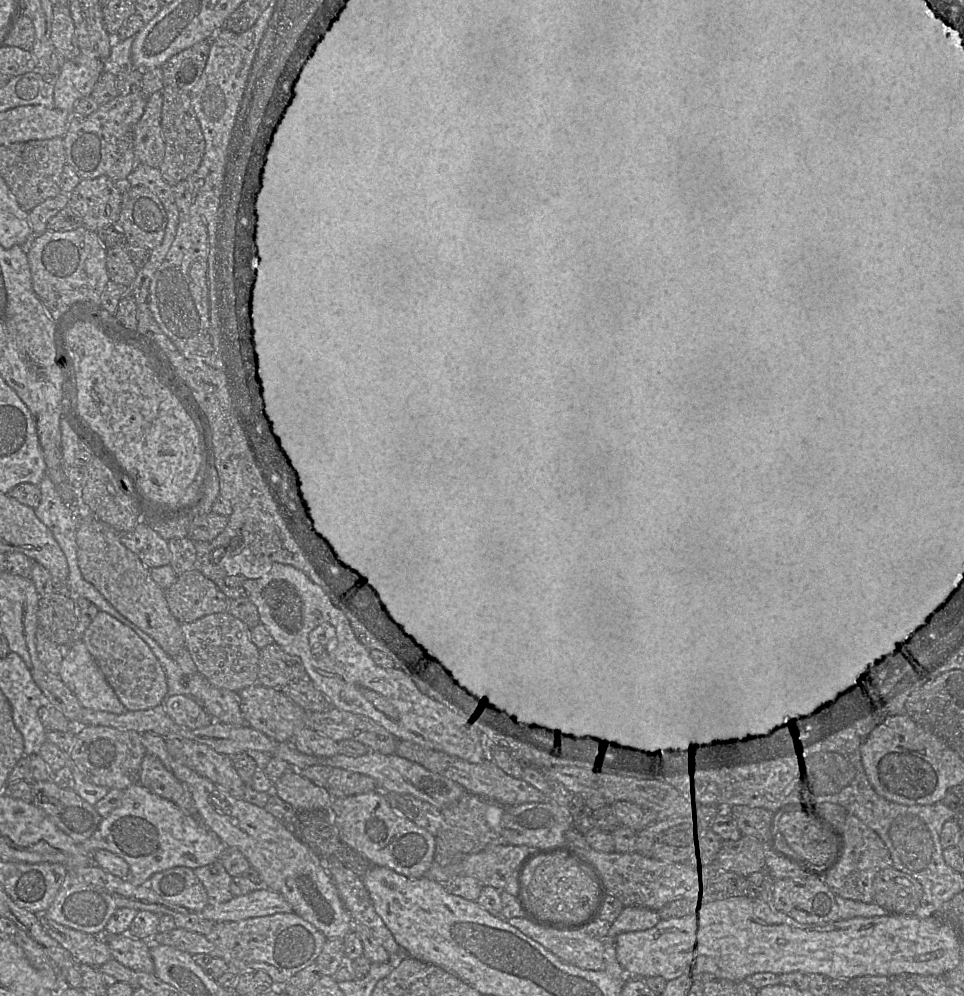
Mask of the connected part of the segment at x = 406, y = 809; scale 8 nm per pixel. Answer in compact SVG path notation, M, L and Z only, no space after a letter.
M394 792L385 793L391 807L417 826L429 831L435 837L444 825L441 810L411 795Z

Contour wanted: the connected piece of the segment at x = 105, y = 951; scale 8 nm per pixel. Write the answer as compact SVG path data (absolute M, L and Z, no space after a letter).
M36 912L45 931L80 963L98 968L108 962L111 952L100 935L92 935L59 924L48 918L45 912Z

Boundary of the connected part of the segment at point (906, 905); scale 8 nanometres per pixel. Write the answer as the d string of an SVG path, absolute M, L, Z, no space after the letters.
M894 866L880 870L873 882L874 900L887 914L913 915L922 898L921 884Z

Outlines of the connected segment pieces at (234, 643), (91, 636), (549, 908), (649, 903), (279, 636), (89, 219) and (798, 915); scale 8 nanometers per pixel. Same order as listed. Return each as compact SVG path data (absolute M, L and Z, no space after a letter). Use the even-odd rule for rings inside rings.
M229 613L207 615L195 622L181 624L185 647L198 673L213 686L239 692L258 682L259 650L250 639L250 628Z
M99 611L82 640L126 710L146 710L163 702L168 689L165 671L150 647L131 628Z
M564 855L536 857L522 876L522 898L527 910L542 921L580 924L595 911L598 888L594 879L573 859Z
M573 828L565 833L564 842L565 844L559 845L559 847L584 856L596 866L603 878L608 894L619 899L624 907L639 906L658 911L673 900L692 899L698 893L712 889L709 867L694 867L687 863L664 862L638 852L599 852L592 849L585 836Z
M273 563L254 566L245 578L242 587L256 606L260 623L284 652L300 658L307 678L327 697L332 707L372 719L398 741L413 742L471 763L491 759L493 745L477 728L476 721L424 695L404 671L377 665L356 637L344 612L302 571ZM363 687L387 698L398 710L399 718L393 720L377 710L361 694Z
M108 176L82 179L69 194L68 207L80 215L84 226L97 232L116 225L122 205L122 195Z
M810 874L810 876L803 878L783 878L775 881L772 887L771 902L770 905L779 911L782 911L794 918L800 923L814 924L814 923L827 923L842 920L842 911L838 905L838 898L842 898L837 895L825 882L822 876L816 876Z

